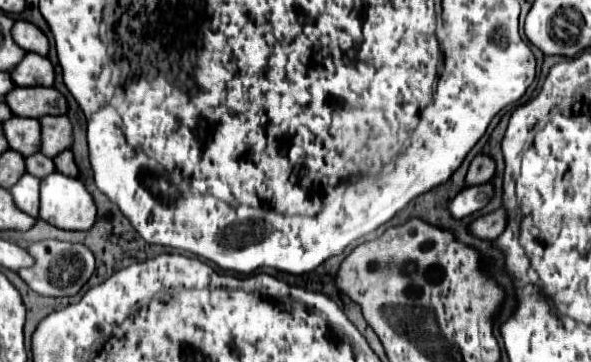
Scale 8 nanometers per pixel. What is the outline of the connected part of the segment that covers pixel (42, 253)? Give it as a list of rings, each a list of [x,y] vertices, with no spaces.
[[[40,241],[28,247],[30,255],[34,255],[36,265],[30,269],[22,269],[18,275],[30,285],[38,295],[48,297],[72,297],[76,295],[94,273],[94,255],[88,247],[80,243],[62,243],[62,241]]]

